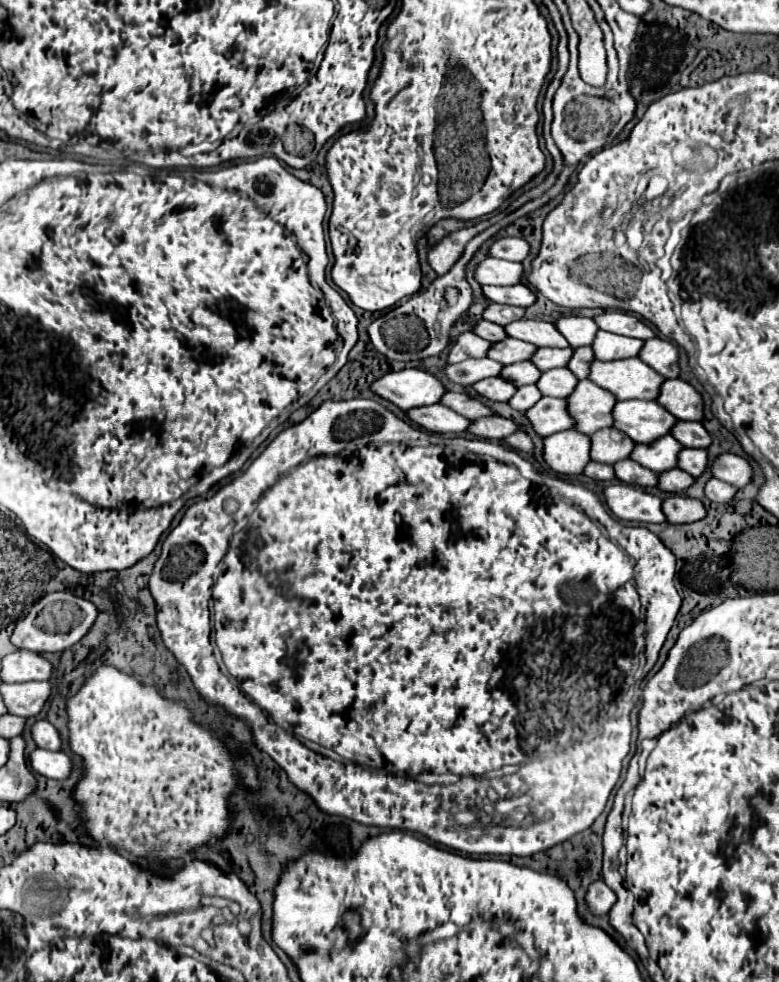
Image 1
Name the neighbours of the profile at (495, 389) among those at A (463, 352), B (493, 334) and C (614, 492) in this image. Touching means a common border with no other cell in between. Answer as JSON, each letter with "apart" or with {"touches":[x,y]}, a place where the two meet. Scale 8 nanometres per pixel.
{"A":"apart","B":"apart","C":"apart"}

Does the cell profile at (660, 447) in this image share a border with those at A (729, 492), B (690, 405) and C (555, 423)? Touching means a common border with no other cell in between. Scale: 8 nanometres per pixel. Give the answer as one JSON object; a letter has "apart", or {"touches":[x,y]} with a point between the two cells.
{"A":"apart","B":"apart","C":"apart"}

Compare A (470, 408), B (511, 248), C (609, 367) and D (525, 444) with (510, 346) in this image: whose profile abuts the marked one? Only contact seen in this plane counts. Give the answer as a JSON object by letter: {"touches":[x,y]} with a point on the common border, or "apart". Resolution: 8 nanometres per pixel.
{"A":"apart","B":"apart","C":"apart","D":"apart"}

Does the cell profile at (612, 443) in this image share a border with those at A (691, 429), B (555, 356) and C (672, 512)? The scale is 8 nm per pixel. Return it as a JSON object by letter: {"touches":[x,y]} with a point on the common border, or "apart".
{"A":"apart","B":"apart","C":"apart"}

